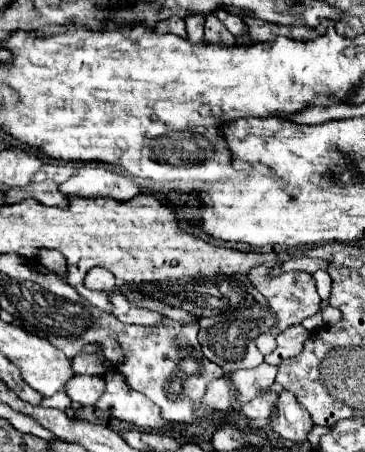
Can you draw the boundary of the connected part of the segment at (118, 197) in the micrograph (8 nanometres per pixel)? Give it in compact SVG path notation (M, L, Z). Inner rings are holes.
M81 167L77 175L62 183L59 189L68 197L109 197L115 201L129 201L141 193L141 187L125 175L105 167Z

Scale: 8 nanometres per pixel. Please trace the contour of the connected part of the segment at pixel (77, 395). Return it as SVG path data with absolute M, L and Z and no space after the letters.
M77 375L65 385L65 393L75 405L95 405L105 391L105 379L95 375Z

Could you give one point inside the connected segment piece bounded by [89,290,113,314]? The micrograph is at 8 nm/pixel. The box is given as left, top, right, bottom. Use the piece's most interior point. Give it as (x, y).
(103, 303)

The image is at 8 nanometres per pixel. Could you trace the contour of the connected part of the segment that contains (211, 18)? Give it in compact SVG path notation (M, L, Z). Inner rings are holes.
M211 13L211 15L205 15L205 39L207 41L225 41L225 43L235 43L235 37L229 35L227 27Z

